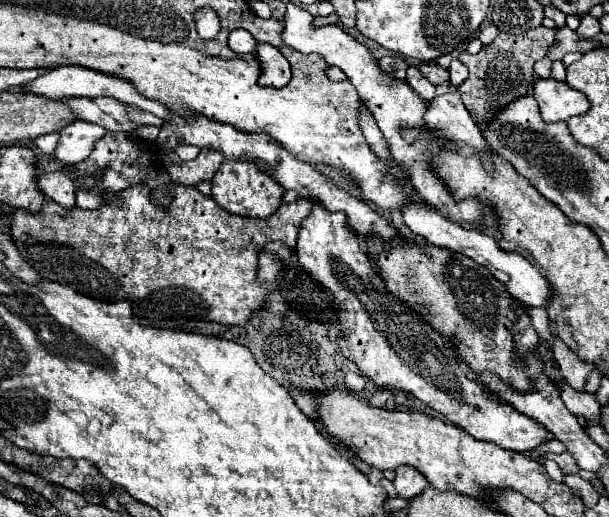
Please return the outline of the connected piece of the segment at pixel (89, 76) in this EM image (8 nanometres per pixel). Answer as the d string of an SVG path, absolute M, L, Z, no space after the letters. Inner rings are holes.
M56 66L52 72L36 78L34 82L26 84L26 88L34 94L44 94L46 98L52 100L60 100L60 98L72 98L72 96L86 96L86 98L98 98L98 96L110 96L116 98L124 104L134 104L142 110L154 110L154 102L150 98L144 98L136 86L132 86L132 82L128 82L126 78L114 76L114 74L104 74L100 70L92 70L92 68L84 68L84 66Z

